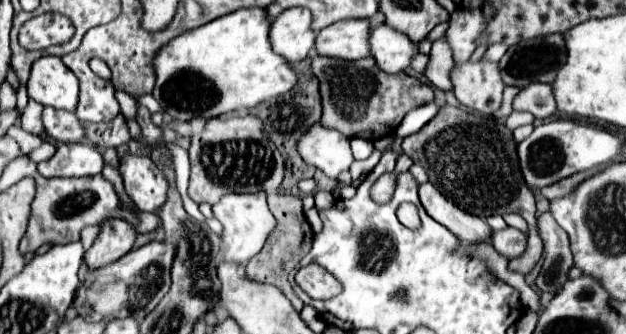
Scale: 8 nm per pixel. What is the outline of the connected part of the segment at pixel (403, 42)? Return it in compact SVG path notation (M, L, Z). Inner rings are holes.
M386 23L370 27L368 45L370 55L374 57L378 67L386 73L406 71L416 53L412 41L406 35L388 27Z

